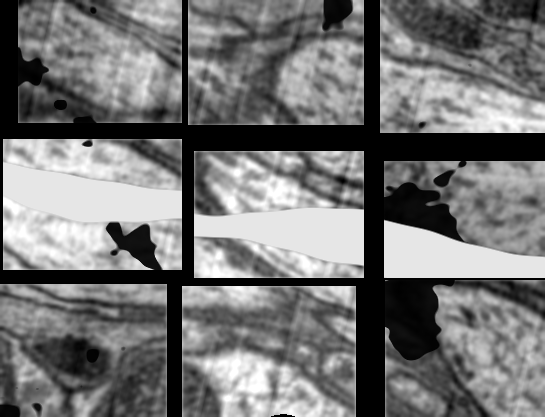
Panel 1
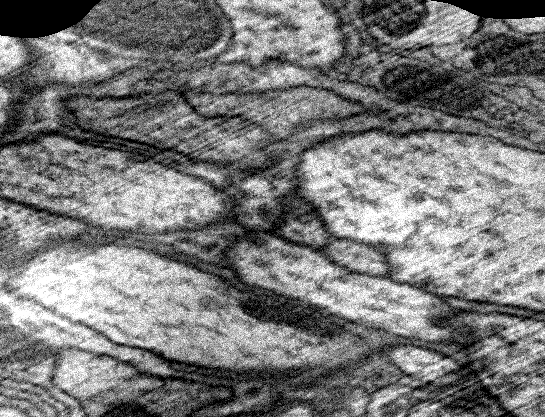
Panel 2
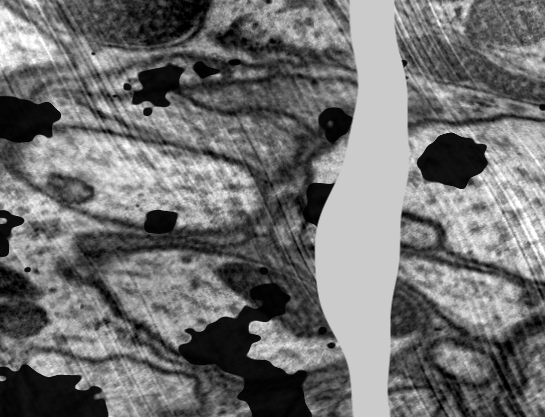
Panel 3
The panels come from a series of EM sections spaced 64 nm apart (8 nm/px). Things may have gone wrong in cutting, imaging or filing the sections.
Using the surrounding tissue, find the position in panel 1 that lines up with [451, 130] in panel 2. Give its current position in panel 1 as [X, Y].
[454, 69]

